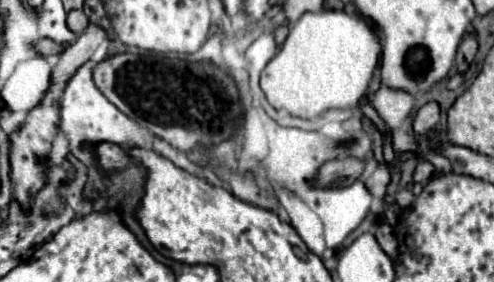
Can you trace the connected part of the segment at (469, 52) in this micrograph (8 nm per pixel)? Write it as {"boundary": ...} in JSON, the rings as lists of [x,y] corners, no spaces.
{"boundary":[[[470,31],[464,35],[464,39],[458,47],[458,53],[456,53],[456,65],[458,65],[460,73],[464,73],[468,69],[468,65],[474,61],[476,49],[478,49],[478,39],[476,39],[476,33]]]}

